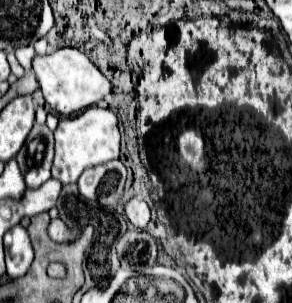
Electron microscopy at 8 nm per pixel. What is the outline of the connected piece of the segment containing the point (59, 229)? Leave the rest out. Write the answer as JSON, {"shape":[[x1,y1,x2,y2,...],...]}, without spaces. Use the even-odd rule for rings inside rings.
{"shape":[[54,218,54,220,50,222,50,226,48,226,48,236,50,236,54,242,66,242,66,240,72,242,72,240,76,238,78,230,80,230,80,228,68,230,66,224,64,224,60,218]]}

